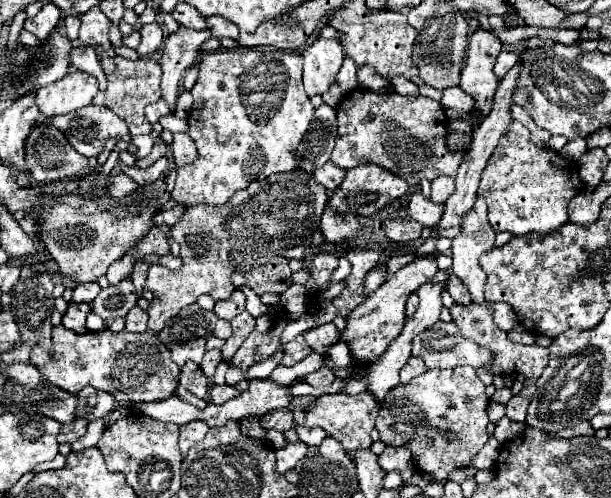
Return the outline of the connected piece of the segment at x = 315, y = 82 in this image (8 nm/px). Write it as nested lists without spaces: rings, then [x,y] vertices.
[[[316,40],[304,52],[304,88],[308,96],[324,94],[336,80],[336,74],[344,62],[344,50],[340,40]]]

